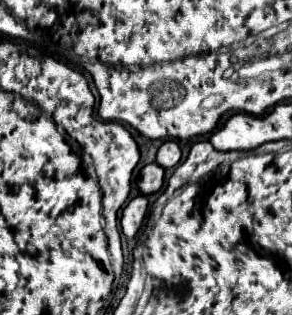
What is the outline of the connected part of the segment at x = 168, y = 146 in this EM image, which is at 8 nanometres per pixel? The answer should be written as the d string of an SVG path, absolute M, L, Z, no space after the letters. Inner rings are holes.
M164 141L156 153L156 163L160 163L164 169L168 169L168 167L178 165L180 155L182 155L182 151L174 141Z

